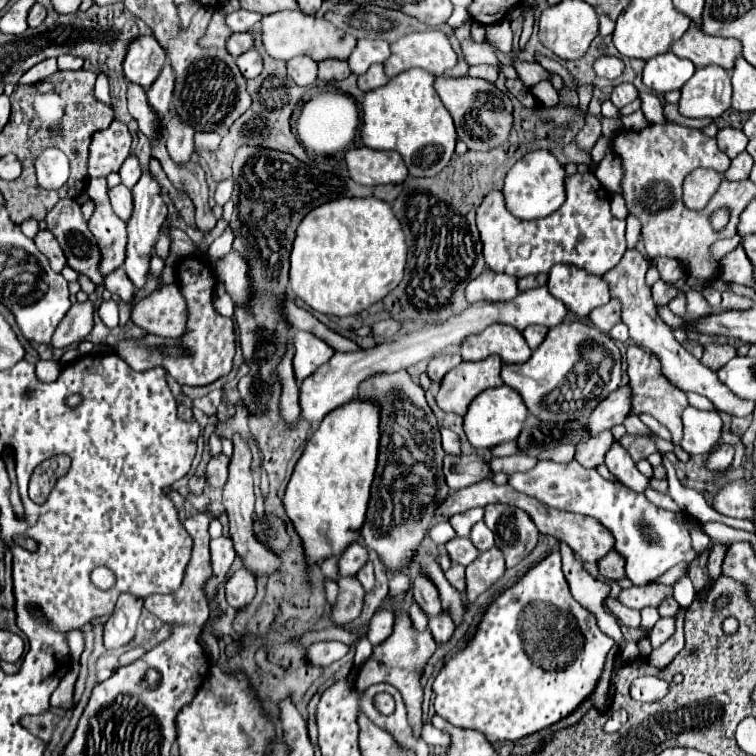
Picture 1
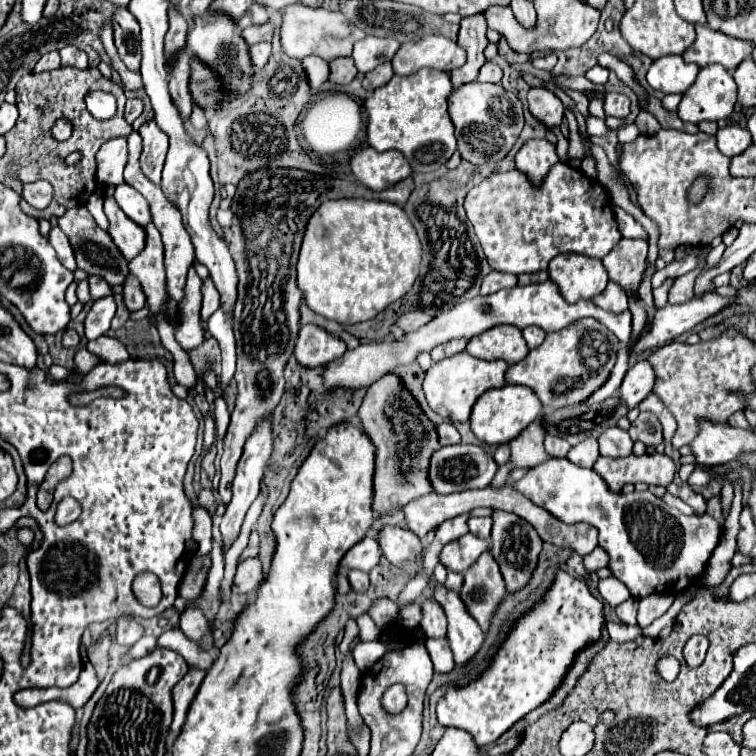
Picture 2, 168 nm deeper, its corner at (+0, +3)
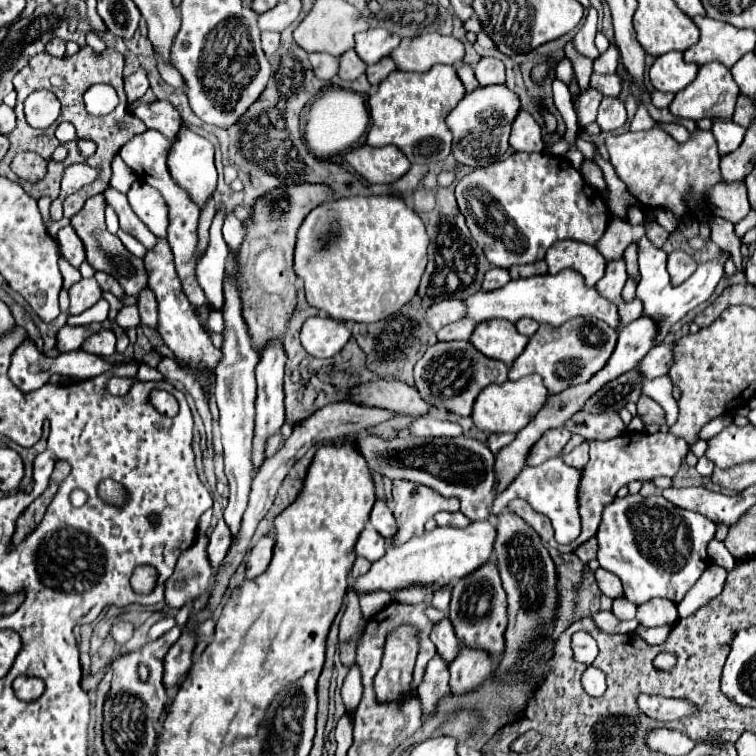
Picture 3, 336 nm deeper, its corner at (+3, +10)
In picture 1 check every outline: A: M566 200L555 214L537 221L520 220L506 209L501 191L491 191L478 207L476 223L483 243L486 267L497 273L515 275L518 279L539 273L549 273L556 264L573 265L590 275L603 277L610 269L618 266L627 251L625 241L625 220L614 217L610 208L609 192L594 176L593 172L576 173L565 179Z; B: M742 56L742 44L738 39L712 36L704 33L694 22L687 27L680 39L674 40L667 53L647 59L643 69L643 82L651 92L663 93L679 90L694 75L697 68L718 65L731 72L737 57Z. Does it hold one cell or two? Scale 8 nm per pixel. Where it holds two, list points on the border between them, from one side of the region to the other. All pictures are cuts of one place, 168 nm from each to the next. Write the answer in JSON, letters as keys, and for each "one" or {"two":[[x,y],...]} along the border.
{"A":"one","B":{"two":[[668,50],[678,56],[689,59],[697,67]]}}

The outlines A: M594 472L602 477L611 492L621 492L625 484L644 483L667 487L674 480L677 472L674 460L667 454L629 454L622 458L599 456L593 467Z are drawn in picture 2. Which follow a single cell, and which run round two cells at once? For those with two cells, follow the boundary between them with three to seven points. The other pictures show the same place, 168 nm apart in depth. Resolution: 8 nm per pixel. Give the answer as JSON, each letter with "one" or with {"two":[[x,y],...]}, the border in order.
{"A":"one"}

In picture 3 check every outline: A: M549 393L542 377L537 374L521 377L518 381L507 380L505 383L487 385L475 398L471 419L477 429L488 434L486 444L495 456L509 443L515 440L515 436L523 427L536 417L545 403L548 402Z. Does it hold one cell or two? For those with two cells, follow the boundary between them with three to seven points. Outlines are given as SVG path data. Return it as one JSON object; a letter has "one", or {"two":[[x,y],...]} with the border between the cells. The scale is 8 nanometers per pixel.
{"A":{"two":[[488,434],[503,432],[515,434]]}}

